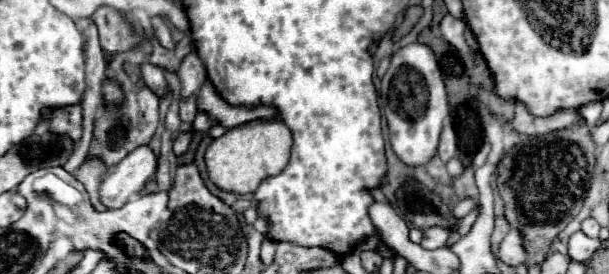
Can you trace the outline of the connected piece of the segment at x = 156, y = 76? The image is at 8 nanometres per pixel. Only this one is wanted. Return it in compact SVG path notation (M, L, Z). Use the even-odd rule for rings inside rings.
M143 64L141 70L143 70L143 80L149 86L149 90L153 90L153 94L163 98L167 94L167 80L165 80L163 70L153 64Z

